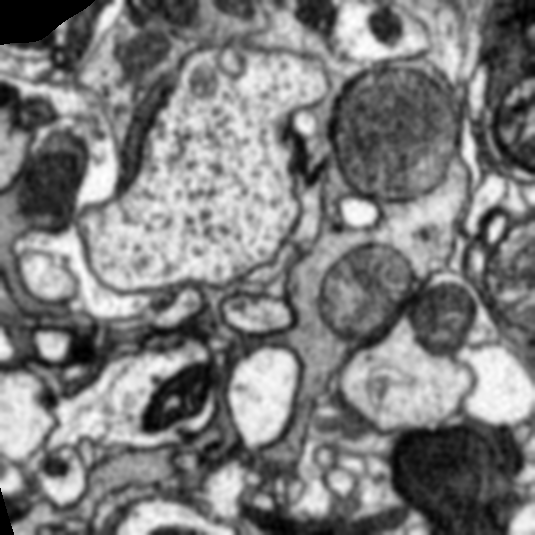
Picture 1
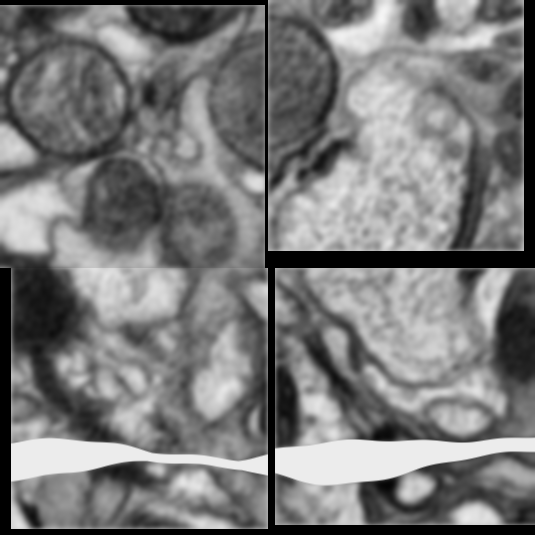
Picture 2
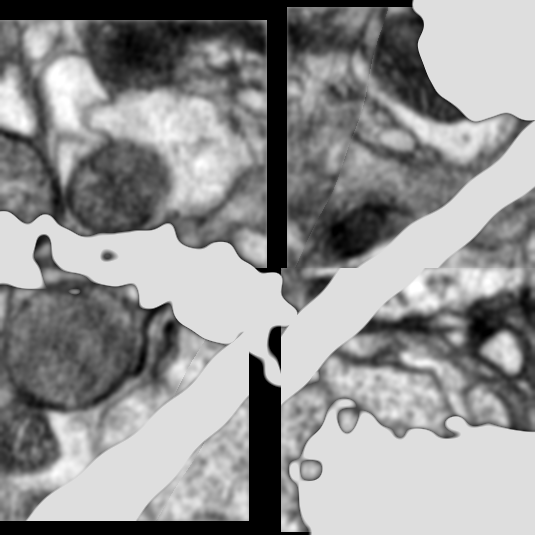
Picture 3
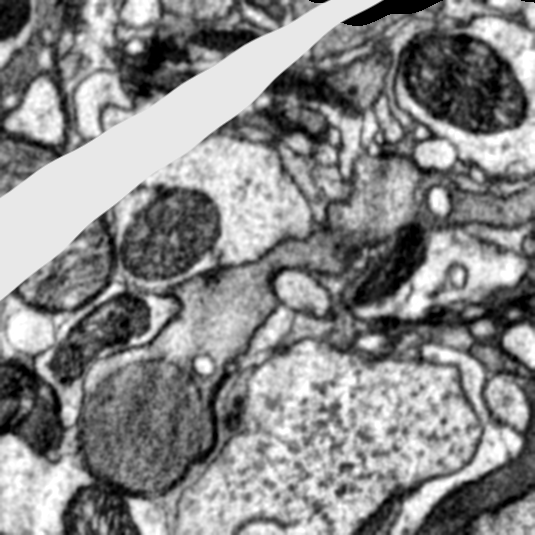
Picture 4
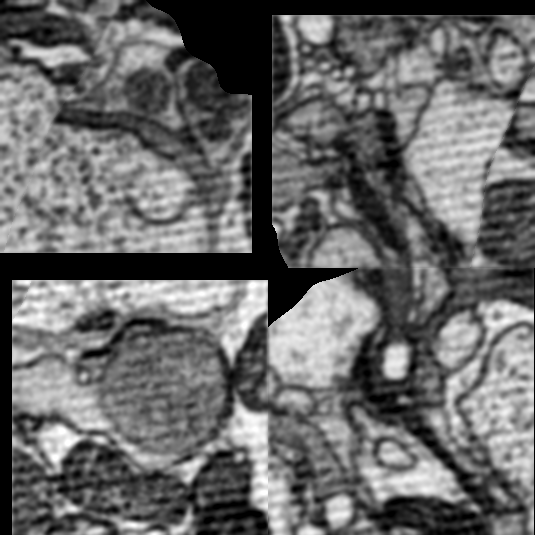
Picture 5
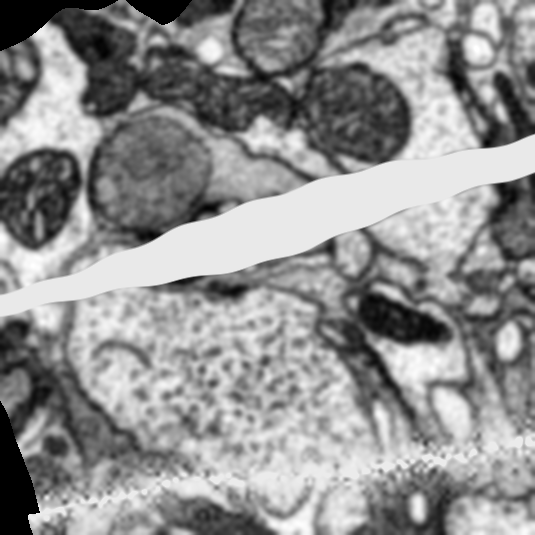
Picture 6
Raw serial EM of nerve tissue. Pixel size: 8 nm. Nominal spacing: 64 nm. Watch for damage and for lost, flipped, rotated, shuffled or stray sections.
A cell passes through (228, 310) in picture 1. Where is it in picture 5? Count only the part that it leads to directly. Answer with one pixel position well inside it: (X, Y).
(507, 61)

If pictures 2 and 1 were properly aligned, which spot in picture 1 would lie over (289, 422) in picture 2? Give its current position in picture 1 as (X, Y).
(171, 395)

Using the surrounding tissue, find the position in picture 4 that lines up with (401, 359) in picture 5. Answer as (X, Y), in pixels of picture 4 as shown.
(524, 349)

